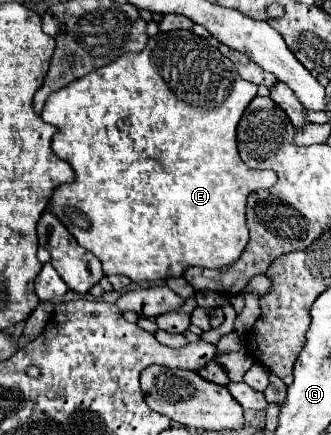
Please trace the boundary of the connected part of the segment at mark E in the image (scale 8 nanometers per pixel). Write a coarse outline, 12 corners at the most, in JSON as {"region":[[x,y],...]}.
{"region":[[191,30],[47,98],[49,208],[105,276],[249,242],[257,86]]}

